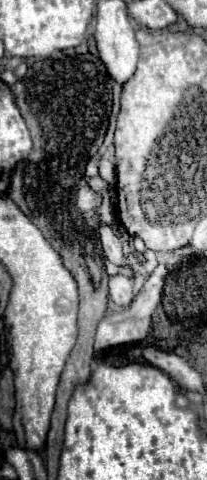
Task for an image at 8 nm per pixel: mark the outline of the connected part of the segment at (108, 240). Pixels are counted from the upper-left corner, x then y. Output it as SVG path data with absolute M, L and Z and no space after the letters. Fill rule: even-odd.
M99 224L99 236L101 236L101 246L103 246L103 252L105 252L105 258L113 264L117 264L119 268L127 268L129 270L129 276L135 276L133 268L127 264L125 256L123 256L123 250L121 250L121 242L119 238L115 236L115 230L105 226L105 224Z

